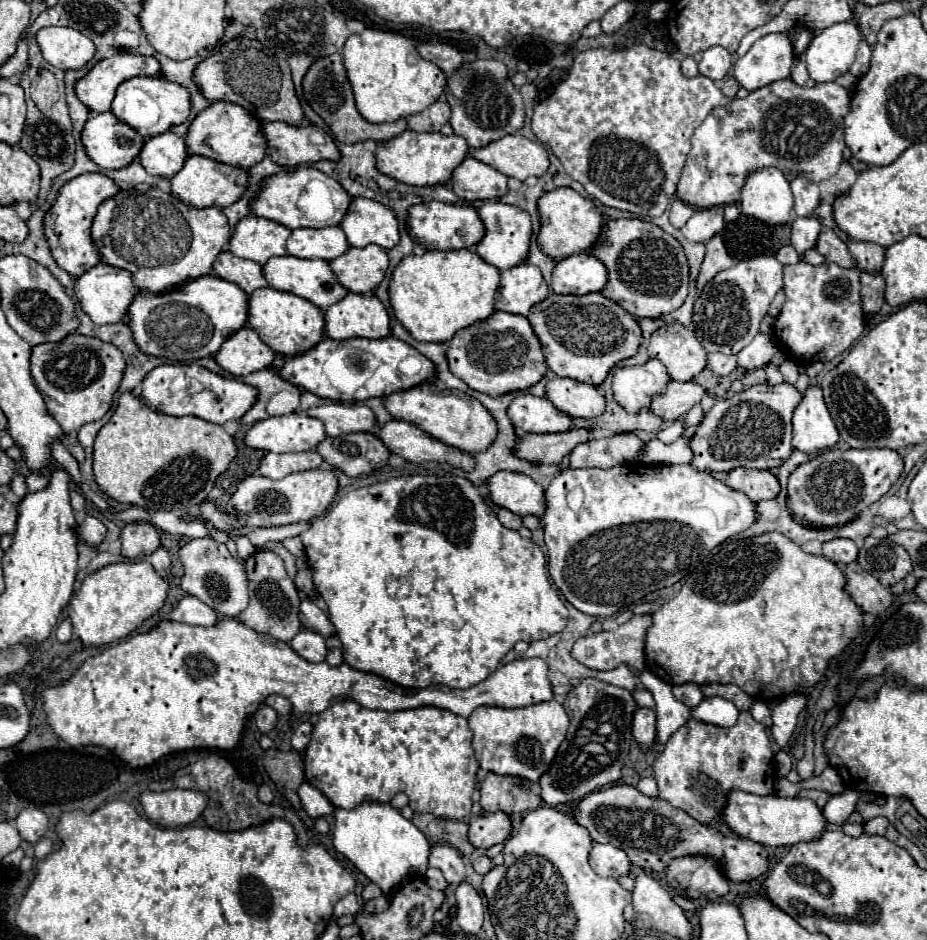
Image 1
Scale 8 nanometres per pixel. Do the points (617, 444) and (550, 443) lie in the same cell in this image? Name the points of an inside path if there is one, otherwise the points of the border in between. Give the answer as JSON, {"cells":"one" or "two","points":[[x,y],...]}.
{"cells":"two","points":[[565,461],[567,456],[574,450],[574,447],[577,447],[580,443],[585,443],[588,440]]}

